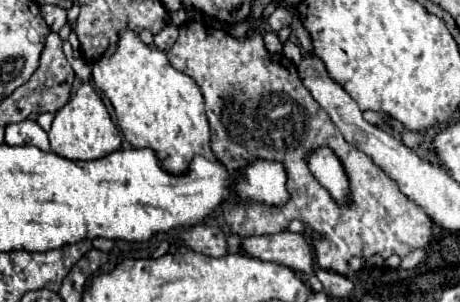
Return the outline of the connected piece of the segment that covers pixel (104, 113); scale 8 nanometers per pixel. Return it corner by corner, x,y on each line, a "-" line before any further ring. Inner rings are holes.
63,43
63,51
67,55
67,60
72,66
76,77
82,80
81,87
77,93
71,97
71,101
65,105
65,109
59,109
53,121
53,127
49,131
51,139
51,149
53,153
73,159
73,161
93,161
101,159
113,151
121,149
121,133
111,121
111,115
103,103
103,99
95,93
93,85
89,83
92,72
92,64
87,63
83,58
74,58
73,49
69,43

